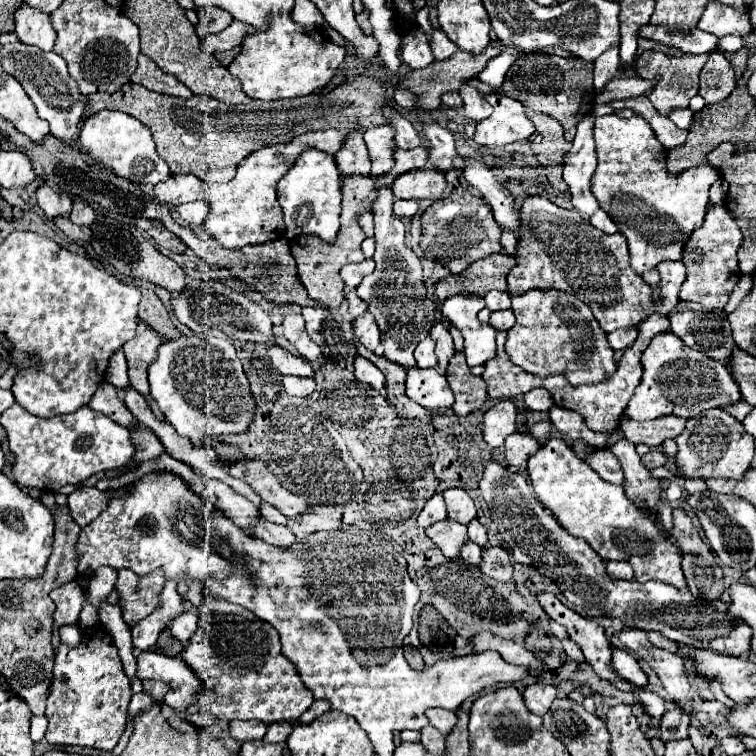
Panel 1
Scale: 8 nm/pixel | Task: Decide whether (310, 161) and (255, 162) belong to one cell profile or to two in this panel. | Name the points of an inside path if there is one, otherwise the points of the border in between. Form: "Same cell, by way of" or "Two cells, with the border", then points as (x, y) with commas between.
Two cells, with the border (278, 182), (284, 176), (284, 173), (288, 172), (288, 169), (294, 164), (300, 153), (305, 152), (306, 149), (316, 148), (328, 153)

